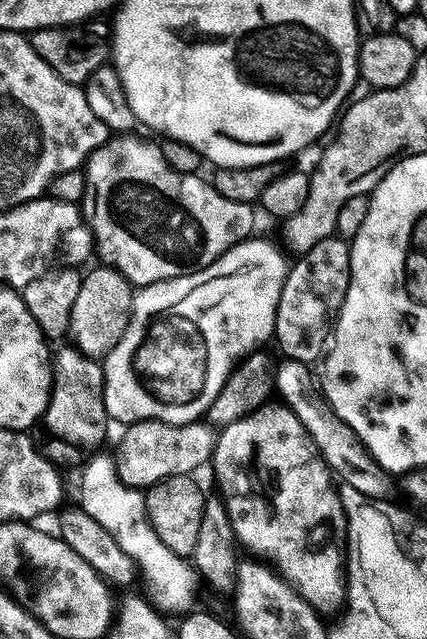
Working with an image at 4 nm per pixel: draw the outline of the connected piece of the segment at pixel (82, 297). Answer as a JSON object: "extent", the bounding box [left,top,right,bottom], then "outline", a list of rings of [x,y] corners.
{"extent":[68,265,133,360],"outline":[[[96,265],[89,275],[85,274],[80,280],[78,298],[74,301],[68,326],[68,335],[76,350],[90,359],[103,360],[104,356],[118,344],[127,327],[133,294],[133,284],[129,283],[115,267]]]}

